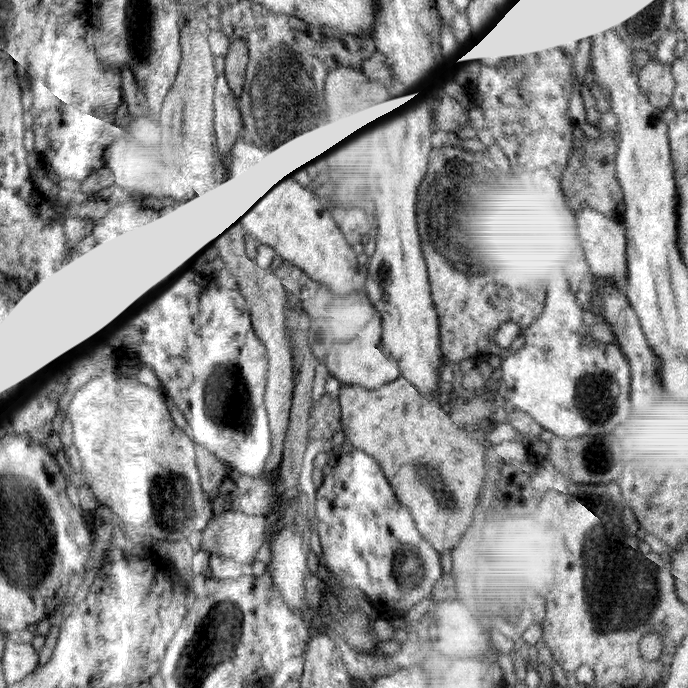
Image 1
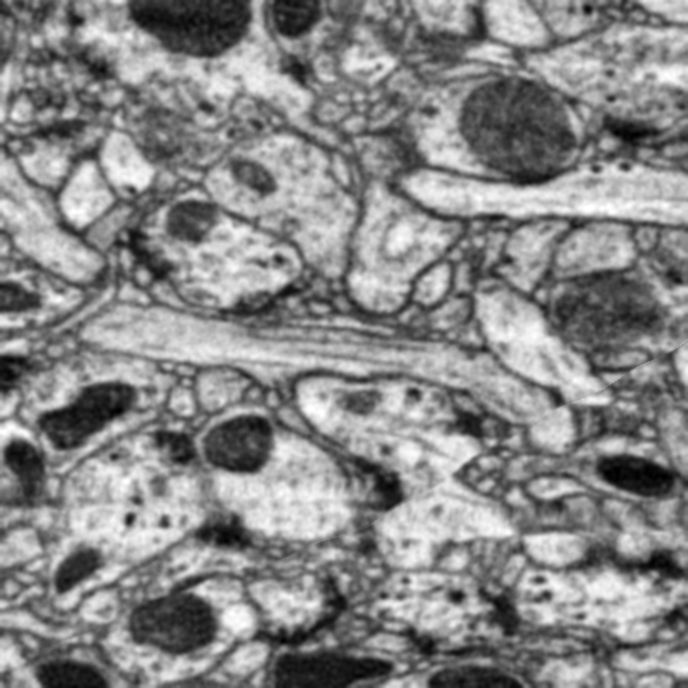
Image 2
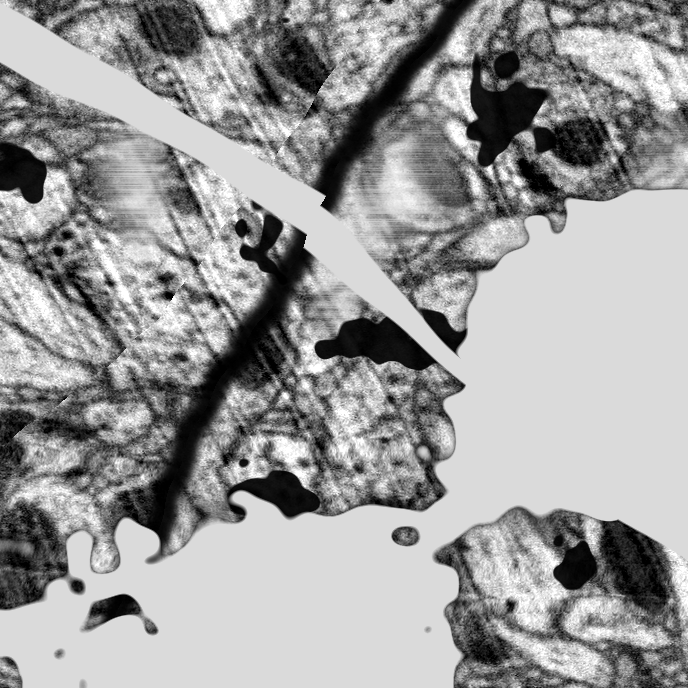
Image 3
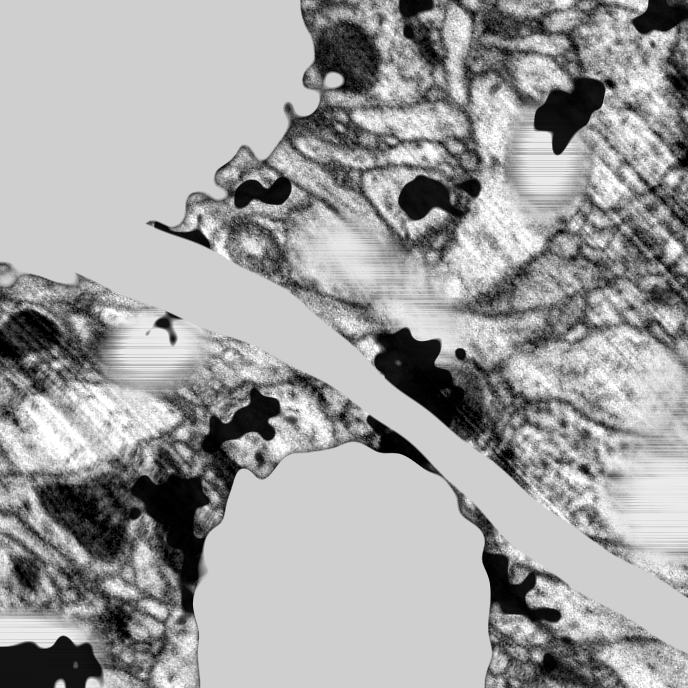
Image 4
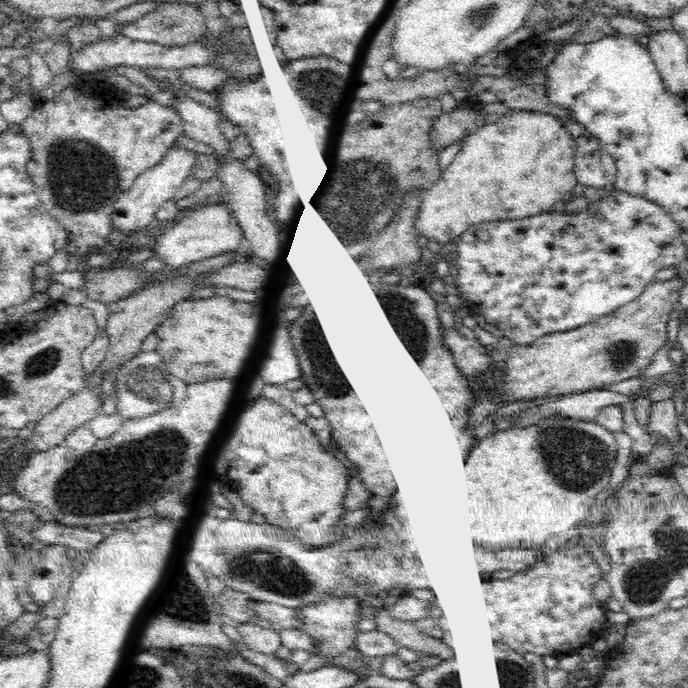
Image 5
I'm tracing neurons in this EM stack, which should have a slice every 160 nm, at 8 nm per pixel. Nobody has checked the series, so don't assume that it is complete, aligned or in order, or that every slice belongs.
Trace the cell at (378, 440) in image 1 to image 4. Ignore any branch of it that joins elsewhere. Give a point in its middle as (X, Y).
(626, 380)

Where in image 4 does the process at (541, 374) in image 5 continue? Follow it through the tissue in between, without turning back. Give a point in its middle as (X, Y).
(580, 613)

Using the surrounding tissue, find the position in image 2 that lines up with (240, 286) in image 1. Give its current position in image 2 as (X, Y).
(461, 393)

